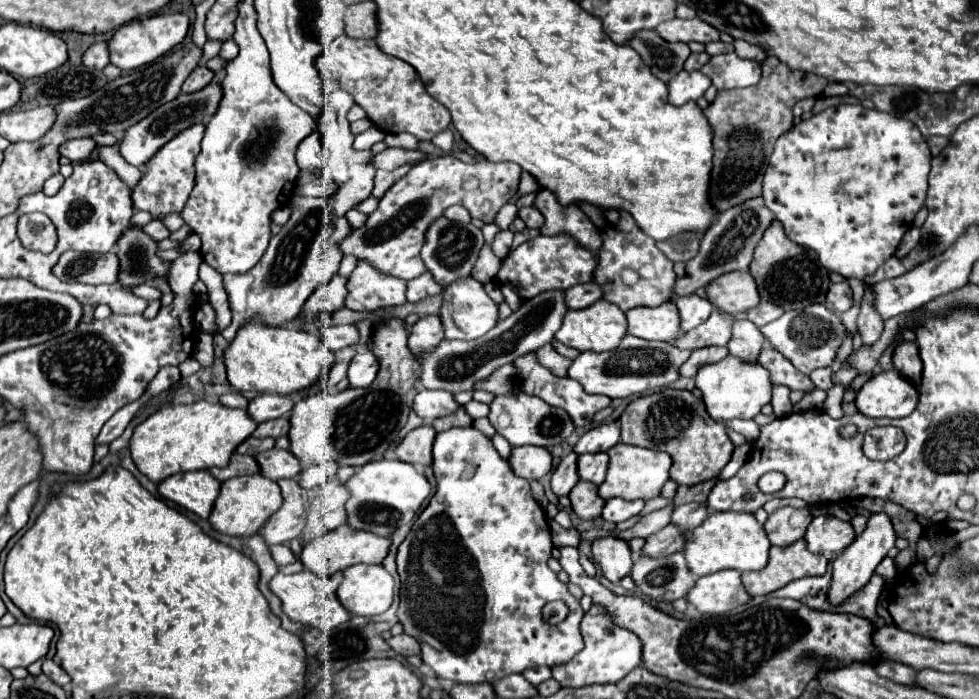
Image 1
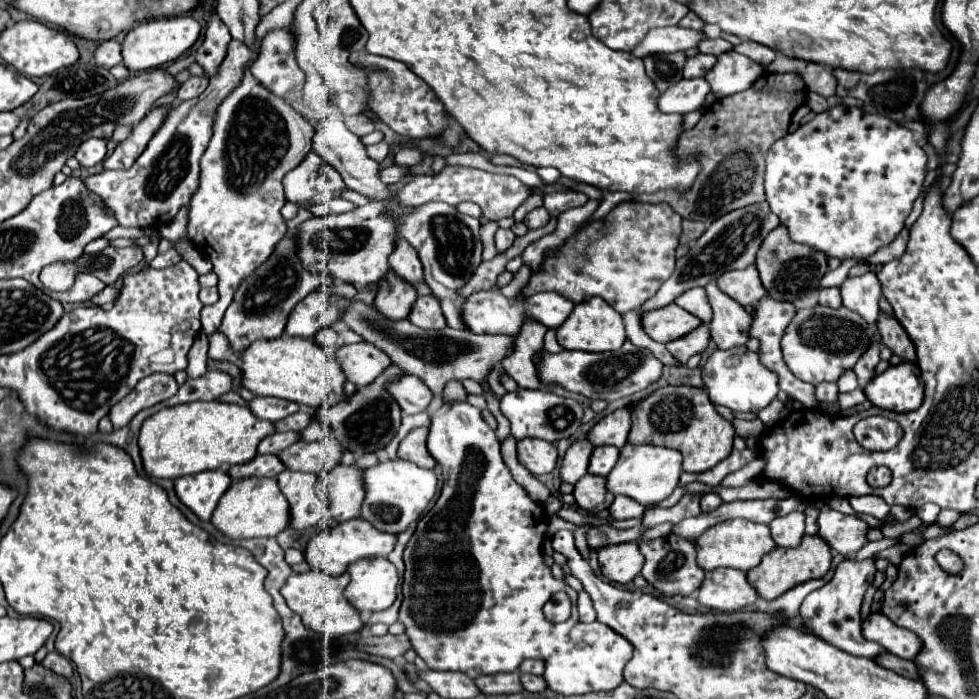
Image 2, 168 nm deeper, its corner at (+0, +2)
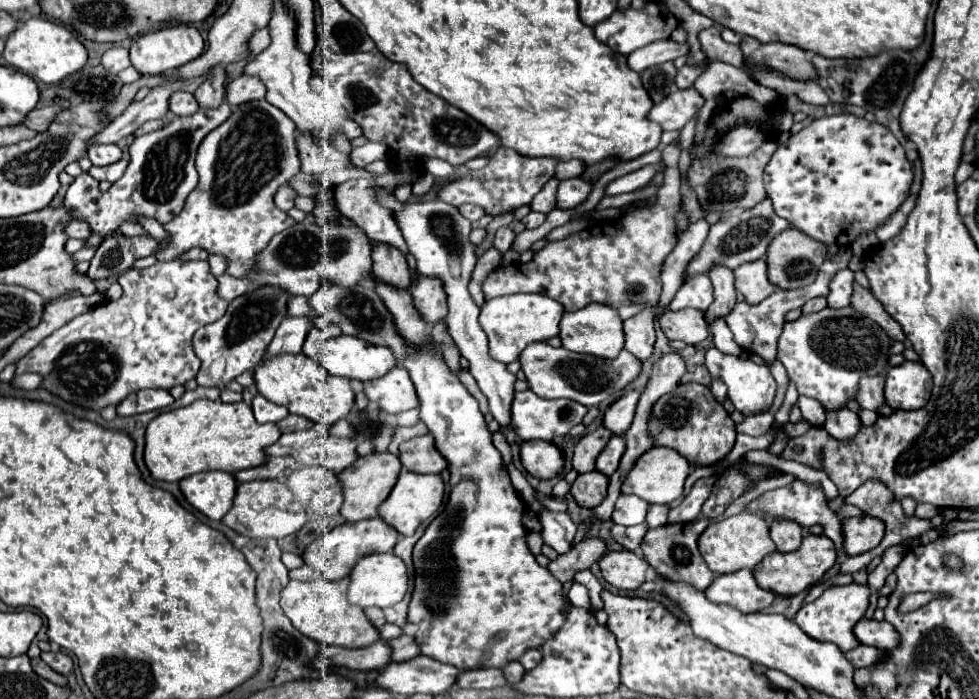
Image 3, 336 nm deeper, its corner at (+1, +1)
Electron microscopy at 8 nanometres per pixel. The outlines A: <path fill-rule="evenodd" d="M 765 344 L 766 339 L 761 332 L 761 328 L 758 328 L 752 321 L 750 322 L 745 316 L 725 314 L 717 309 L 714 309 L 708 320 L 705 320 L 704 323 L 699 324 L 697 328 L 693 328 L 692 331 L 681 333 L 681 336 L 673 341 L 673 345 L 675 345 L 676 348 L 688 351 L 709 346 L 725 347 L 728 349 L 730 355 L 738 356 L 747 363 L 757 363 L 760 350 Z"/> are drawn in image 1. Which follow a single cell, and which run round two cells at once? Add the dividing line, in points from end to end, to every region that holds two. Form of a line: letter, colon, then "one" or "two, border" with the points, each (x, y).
A: two, border (736, 316), (731, 324), (731, 335), (725, 347)

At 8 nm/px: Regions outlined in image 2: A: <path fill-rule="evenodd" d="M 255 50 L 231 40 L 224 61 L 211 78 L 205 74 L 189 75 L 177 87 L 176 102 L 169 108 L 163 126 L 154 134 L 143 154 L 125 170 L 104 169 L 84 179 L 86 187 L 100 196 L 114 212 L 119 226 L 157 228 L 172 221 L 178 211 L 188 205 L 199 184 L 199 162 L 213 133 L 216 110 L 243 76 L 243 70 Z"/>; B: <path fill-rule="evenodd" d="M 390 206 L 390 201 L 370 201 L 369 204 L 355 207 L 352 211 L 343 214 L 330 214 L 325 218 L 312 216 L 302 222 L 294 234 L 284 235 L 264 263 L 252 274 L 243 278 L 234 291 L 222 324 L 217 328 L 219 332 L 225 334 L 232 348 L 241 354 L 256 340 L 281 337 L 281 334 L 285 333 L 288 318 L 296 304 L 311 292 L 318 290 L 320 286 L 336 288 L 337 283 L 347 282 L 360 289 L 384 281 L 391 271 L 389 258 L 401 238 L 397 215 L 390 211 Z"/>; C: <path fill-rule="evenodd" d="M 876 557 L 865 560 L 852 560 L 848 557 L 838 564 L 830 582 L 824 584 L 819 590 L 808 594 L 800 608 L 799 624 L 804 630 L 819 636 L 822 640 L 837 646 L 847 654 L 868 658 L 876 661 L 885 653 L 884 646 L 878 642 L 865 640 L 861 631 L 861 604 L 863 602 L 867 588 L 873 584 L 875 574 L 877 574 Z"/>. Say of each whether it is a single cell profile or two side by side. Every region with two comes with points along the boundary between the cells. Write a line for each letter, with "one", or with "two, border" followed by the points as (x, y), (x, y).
A: two, border (210, 78), (207, 86), (198, 95), (187, 100), (176, 101)
B: two, border (295, 232), (301, 262), (312, 271), (327, 273), (336, 283)
C: one

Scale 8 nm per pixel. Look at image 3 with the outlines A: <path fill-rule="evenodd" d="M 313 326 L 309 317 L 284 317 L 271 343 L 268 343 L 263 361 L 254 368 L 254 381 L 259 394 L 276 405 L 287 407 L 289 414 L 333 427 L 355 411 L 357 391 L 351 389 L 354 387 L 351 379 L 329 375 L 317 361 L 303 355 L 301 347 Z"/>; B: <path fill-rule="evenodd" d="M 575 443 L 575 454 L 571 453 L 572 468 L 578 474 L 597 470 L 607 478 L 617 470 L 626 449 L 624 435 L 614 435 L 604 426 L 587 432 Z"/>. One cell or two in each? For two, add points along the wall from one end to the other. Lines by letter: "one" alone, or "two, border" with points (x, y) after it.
A: two, border (301, 353), (285, 353), (278, 354), (275, 357), (264, 358)
B: two, border (613, 434), (596, 456), (596, 469)

